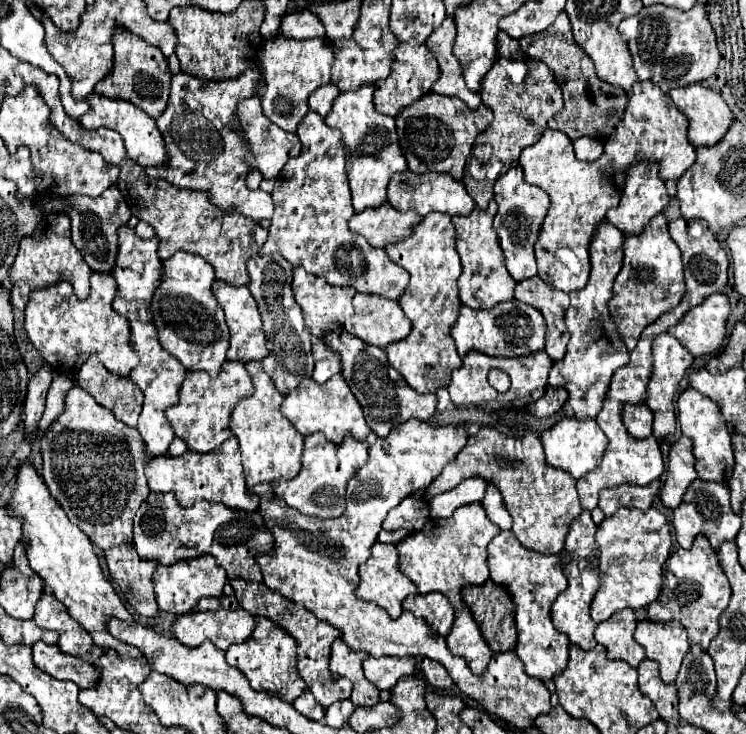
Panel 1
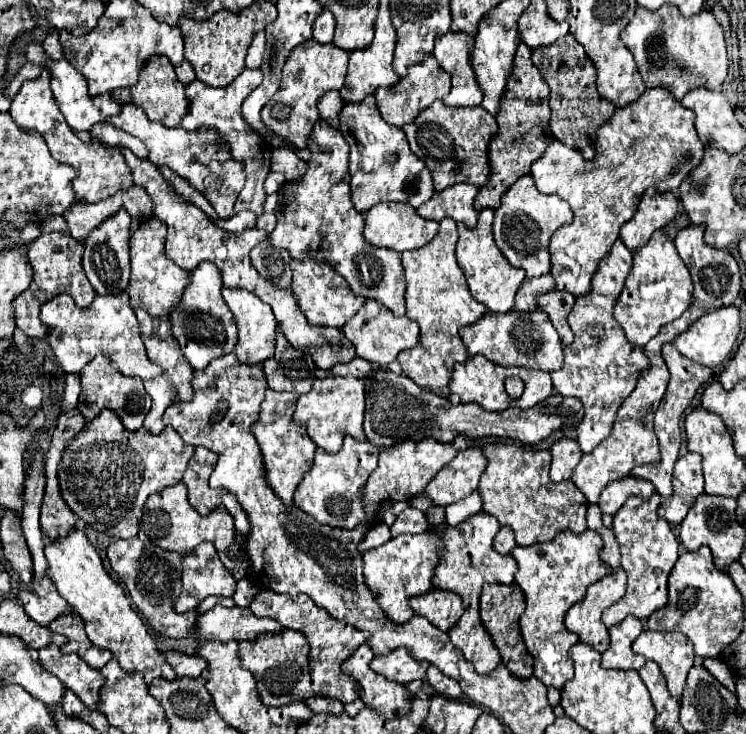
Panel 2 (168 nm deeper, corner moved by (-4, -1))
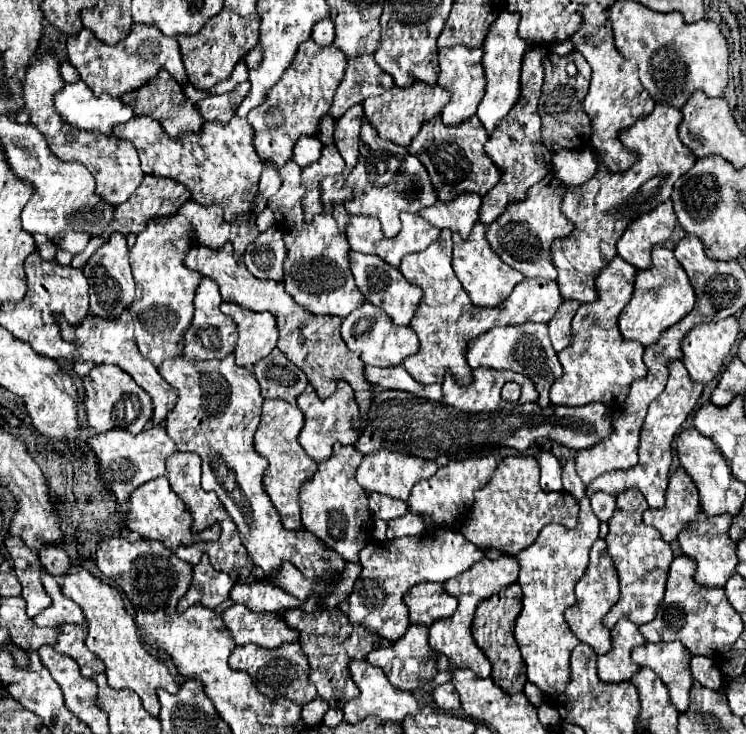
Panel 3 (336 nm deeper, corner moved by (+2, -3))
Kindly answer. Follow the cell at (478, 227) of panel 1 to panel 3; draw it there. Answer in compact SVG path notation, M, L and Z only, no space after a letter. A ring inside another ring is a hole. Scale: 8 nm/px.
M475 223L473 231L467 239L453 235L453 269L459 277L459 281L463 283L465 291L469 293L473 305L477 305L477 307L497 307L511 295L513 287L525 279L523 275L519 275L519 271L505 265L501 261L501 257L489 247L489 243L485 239L483 223Z

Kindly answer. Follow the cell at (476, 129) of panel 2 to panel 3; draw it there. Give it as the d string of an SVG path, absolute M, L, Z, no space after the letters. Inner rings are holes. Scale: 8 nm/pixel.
M437 115L435 119L431 119L421 127L413 143L407 147L407 151L415 155L429 171L433 187L439 195L439 201L451 201L463 193L477 193L483 197L501 179L499 167L483 151L483 145L487 143L487 139L489 135L477 117L471 117L459 127L447 127L441 123Z

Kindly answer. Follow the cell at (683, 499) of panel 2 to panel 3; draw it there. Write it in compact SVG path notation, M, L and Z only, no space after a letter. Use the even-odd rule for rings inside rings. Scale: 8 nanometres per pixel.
M683 469L671 475L665 499L667 501L663 509L647 509L643 513L643 523L661 531L661 537L667 543L673 543L677 541L679 533L697 519L697 513L701 511L697 487Z

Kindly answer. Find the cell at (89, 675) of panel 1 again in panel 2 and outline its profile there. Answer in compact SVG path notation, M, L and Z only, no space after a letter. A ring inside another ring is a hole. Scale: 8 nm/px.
M55 645L39 649L39 661L49 673L65 681L65 687L71 689L87 707L97 709L99 689L105 683L105 677L101 677L99 671L89 667L77 655L63 655Z

